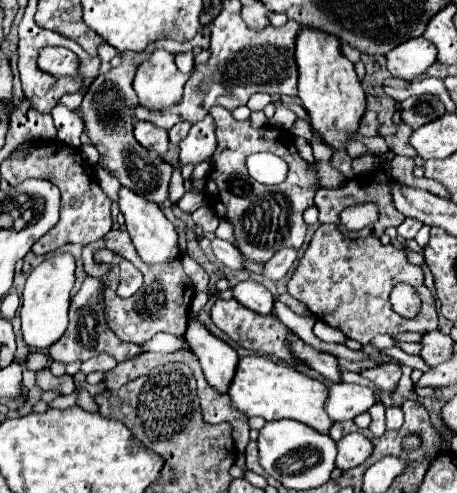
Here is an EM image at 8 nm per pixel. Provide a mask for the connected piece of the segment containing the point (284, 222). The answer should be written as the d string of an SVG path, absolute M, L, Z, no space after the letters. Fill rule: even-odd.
M213 106L211 116L217 124L217 150L213 154L213 170L207 180L207 194L211 198L211 206L215 208L219 218L227 218L235 226L237 246L245 254L245 258L267 262L277 246L291 244L299 248L305 240L307 224L303 220L303 210L313 204L313 196L317 192L317 172L315 166L309 166L297 152L293 144L293 136L281 128L253 128L249 120L237 122L227 108ZM269 150L279 154L289 164L289 174L279 186L263 186L247 176L245 158L251 152Z

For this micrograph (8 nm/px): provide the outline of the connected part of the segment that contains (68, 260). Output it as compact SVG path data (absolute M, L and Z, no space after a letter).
M53 254L29 274L21 306L21 322L23 322L21 332L27 346L45 350L63 336L67 328L67 310L73 282L75 282L75 260L71 258L71 254Z

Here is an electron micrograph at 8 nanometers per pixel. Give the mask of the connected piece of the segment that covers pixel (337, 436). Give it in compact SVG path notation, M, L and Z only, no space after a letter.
M335 422L333 424L333 428L331 428L329 435L336 442L347 435L347 432L363 432L363 434L367 434L369 430L365 428L365 430L361 430L361 428L357 428L353 422Z

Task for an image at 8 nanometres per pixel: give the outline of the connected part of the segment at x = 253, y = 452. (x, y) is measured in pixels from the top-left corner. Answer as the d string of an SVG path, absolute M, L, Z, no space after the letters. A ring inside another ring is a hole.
M251 430L251 442L245 450L245 456L247 456L247 468L255 474L261 474L263 476L263 468L259 466L259 454L257 454L257 432Z

